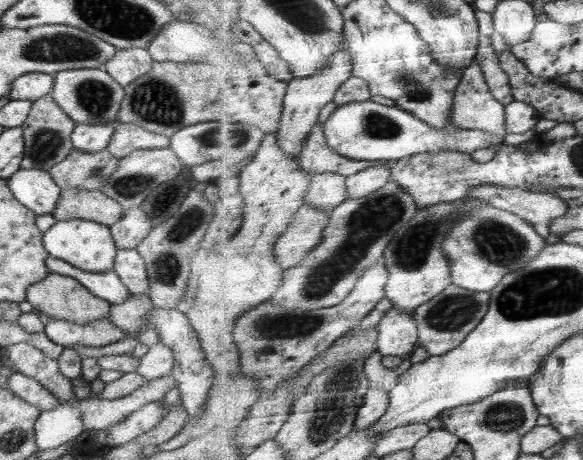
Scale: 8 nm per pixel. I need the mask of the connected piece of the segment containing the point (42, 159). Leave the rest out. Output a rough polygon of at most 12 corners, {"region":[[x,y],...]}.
{"region":[[50,93],[21,125],[21,168],[49,171],[73,149],[75,124]]}

